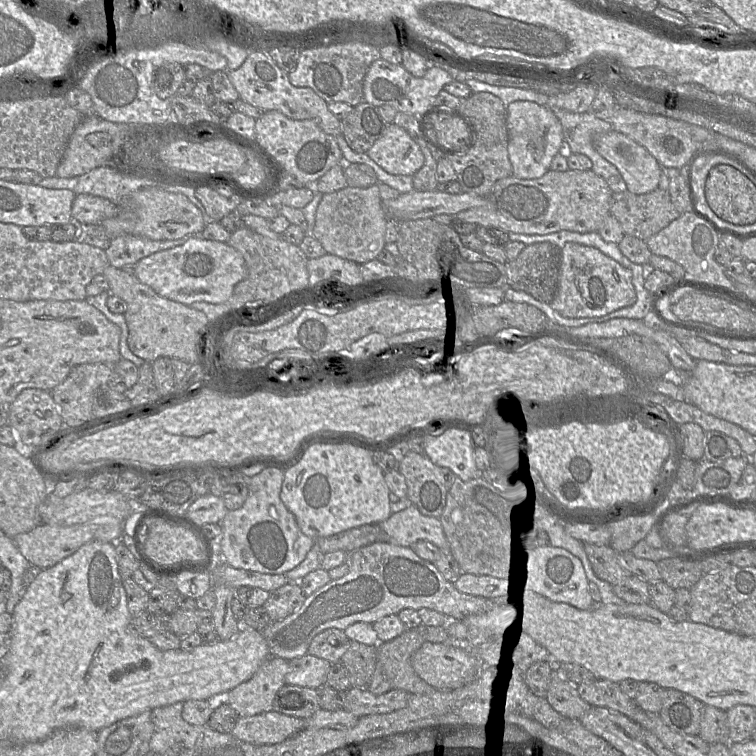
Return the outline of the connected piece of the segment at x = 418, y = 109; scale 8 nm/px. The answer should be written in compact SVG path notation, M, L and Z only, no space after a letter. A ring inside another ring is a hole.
M382 58L369 66L363 80L364 101L374 106L391 105L397 111L416 115L423 114L434 103L437 94L454 79L446 70L429 67L423 77L411 75L402 64L392 64Z

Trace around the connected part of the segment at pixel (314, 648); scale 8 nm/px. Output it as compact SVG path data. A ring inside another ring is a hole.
M330 628L314 637L308 648L308 654L337 664L348 650L350 642L352 641L343 630Z

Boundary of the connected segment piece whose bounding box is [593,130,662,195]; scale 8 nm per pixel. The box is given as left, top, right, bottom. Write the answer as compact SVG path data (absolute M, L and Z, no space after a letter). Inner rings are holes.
M614 130L600 133L593 137L593 147L617 168L629 192L641 195L658 188L662 167L628 136Z

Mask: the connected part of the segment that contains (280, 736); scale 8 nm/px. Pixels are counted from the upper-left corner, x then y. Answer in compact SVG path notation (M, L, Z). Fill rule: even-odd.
M271 710L240 717L231 735L254 745L272 745L284 741L305 728L305 719Z

